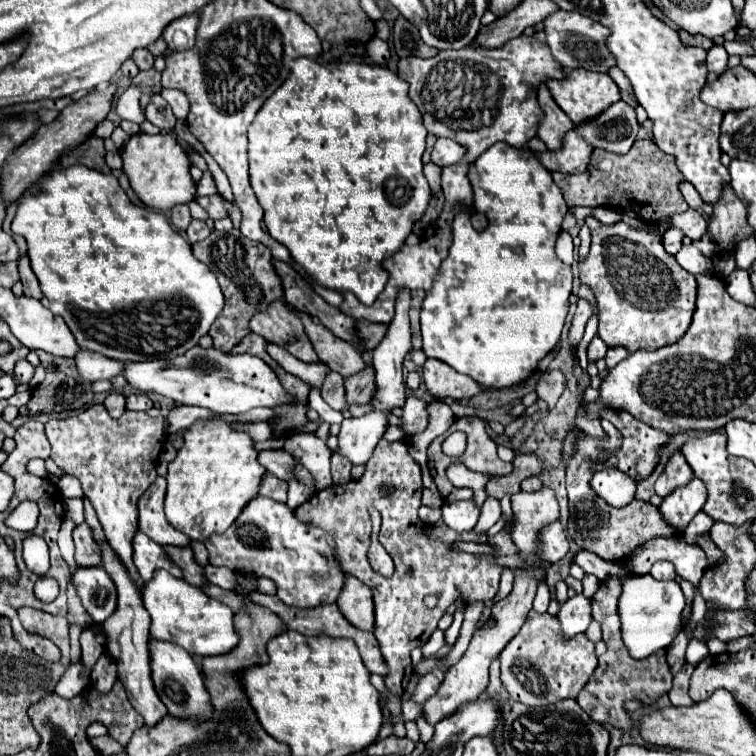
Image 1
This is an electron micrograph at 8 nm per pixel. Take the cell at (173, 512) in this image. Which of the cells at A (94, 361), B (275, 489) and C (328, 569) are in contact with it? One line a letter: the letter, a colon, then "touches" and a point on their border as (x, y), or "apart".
A: apart
B: touches (259, 482)
C: touches (232, 522)

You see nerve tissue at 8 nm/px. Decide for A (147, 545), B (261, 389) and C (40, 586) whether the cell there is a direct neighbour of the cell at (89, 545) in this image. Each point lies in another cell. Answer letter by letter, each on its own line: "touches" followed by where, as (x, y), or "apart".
A: apart
B: apart
C: apart

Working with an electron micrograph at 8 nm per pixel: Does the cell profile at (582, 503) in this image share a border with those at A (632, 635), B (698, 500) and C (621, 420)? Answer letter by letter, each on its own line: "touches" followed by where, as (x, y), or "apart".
A: touches (601, 557)
B: touches (667, 521)
C: touches (612, 423)

